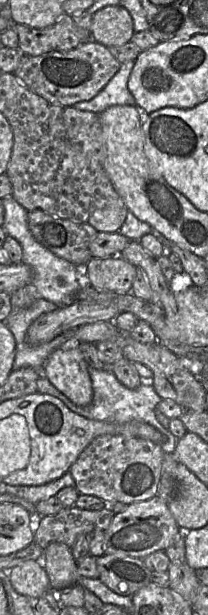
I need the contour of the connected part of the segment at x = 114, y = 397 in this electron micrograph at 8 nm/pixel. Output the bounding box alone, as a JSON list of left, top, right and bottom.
[37,366,177,452]

